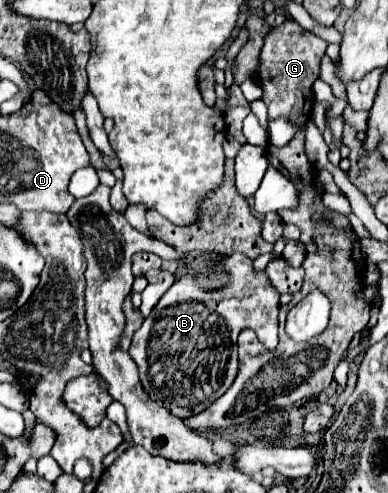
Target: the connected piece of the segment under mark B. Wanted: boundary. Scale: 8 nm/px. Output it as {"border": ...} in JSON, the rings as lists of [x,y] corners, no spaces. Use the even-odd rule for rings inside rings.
{"border":[[[232,254],[218,258],[214,262],[216,270],[222,270],[230,282],[224,288],[218,290],[204,290],[202,282],[206,272],[190,270],[184,276],[180,276],[172,288],[158,300],[158,306],[150,312],[150,316],[144,318],[142,326],[132,336],[130,356],[136,362],[140,370],[140,382],[150,398],[156,402],[162,402],[166,410],[170,410],[174,416],[186,420],[192,414],[200,414],[210,406],[214,400],[218,400],[232,384],[236,372],[238,372],[238,352],[236,352],[236,338],[242,330],[250,328],[256,332],[260,342],[266,348],[274,348],[278,344],[278,308],[280,308],[280,294],[270,284],[266,272],[254,272],[252,260],[244,254]]]}

